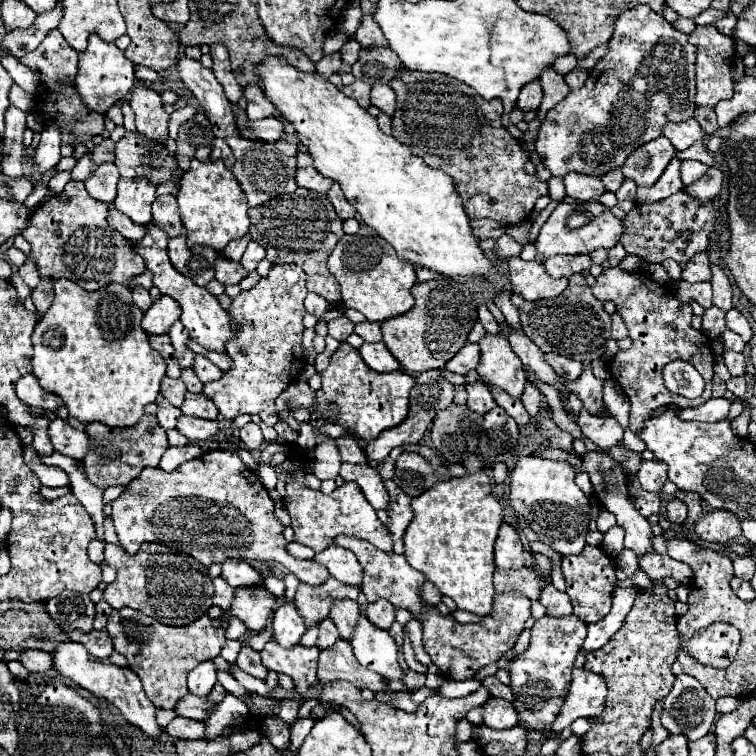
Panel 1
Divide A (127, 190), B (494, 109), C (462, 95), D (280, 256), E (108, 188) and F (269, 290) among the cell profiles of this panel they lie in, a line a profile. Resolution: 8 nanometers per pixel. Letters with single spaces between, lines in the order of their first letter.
A
B C
D
E
F

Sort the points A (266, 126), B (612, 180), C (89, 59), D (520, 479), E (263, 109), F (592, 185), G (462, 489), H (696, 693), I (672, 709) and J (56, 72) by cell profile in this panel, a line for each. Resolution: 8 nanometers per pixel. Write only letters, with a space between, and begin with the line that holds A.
A
B
C
D
E
F
G
H I
J

